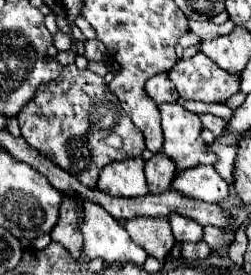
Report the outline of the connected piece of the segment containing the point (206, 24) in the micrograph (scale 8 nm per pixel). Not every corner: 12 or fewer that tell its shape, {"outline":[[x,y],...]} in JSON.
{"outline":[[189,19],[189,31],[201,39],[217,39],[231,33],[235,23],[227,19],[223,25],[210,20]]}

